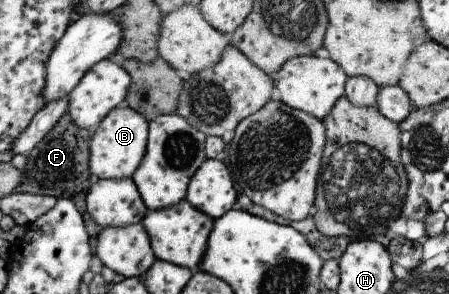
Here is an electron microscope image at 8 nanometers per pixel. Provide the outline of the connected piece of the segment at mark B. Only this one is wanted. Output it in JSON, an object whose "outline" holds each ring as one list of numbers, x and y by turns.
{"outline":[[119,105,110,109,108,115,91,131,88,141,88,169,89,173,98,179,129,178,142,158,148,122,135,110,127,105]]}

